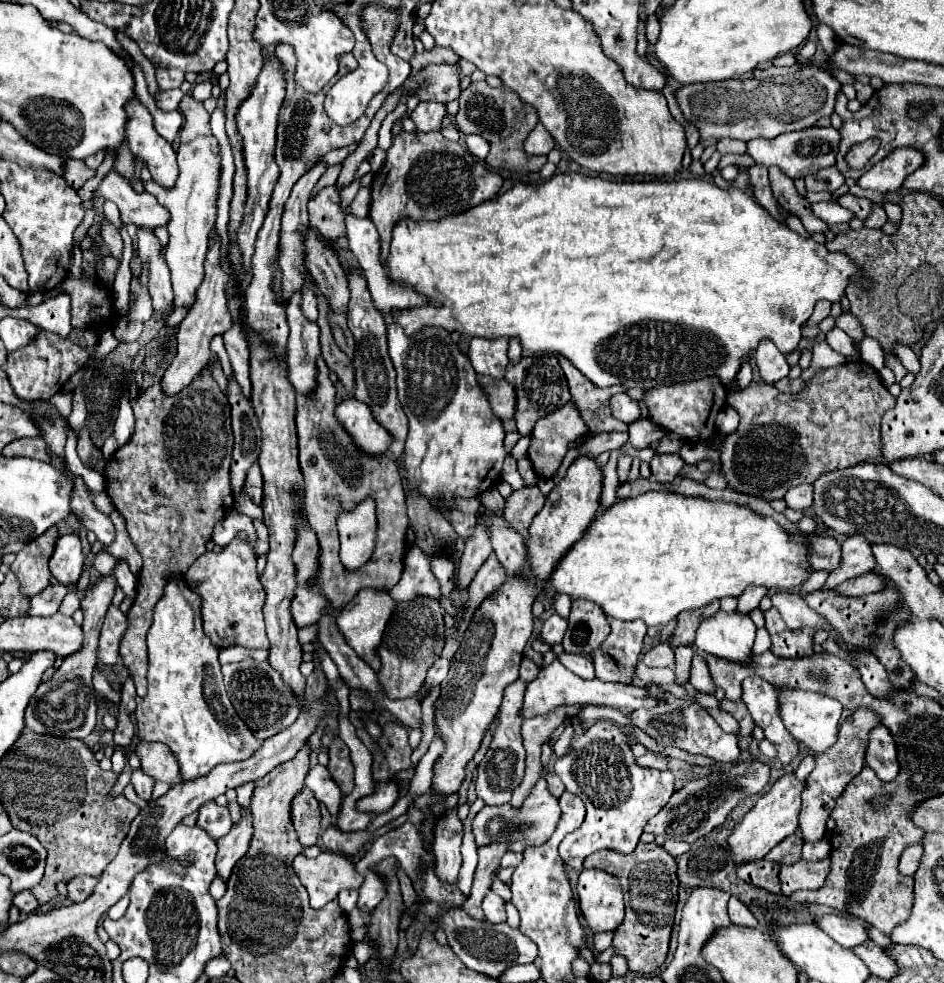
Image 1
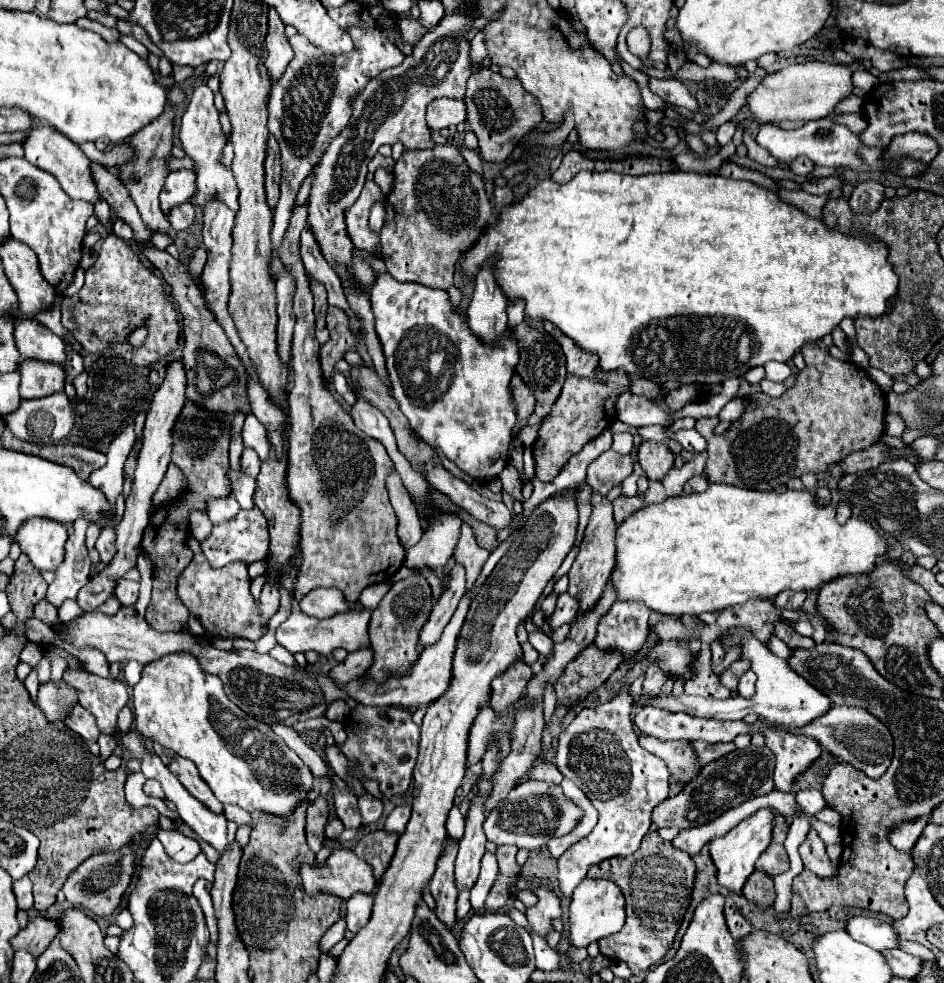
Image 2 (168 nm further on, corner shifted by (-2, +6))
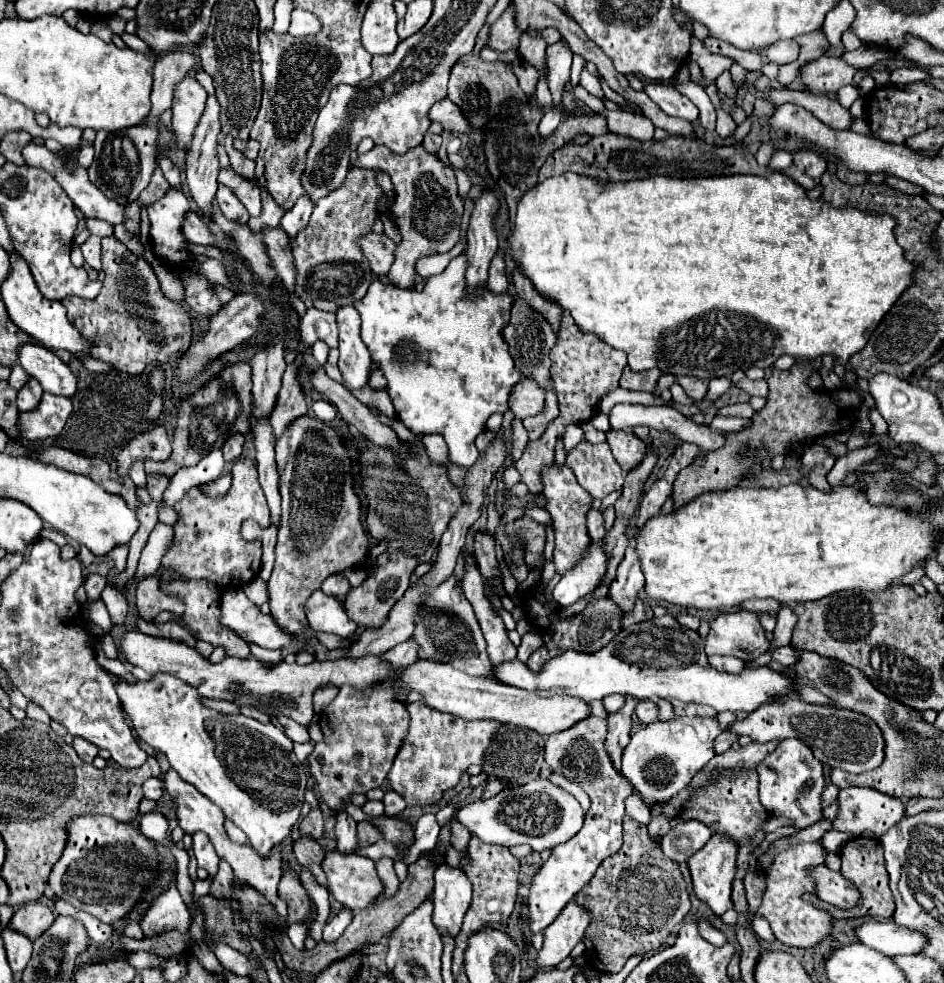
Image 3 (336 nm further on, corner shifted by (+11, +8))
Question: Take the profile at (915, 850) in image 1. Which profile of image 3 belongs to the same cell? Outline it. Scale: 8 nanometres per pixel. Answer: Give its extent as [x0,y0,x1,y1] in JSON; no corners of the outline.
[832,786,906,838]

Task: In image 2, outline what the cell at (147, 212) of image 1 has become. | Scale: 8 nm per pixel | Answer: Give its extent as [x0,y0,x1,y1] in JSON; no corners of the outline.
[169,204,197,232]

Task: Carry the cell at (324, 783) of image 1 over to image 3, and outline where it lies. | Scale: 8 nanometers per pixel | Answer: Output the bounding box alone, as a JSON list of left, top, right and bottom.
[336,812,358,854]

